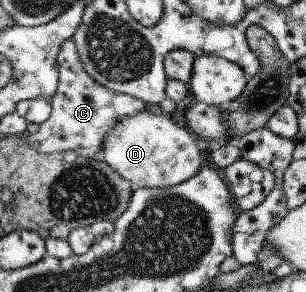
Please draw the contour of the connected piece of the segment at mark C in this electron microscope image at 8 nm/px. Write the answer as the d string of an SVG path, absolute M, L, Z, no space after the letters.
M73 40L65 41L58 54L58 89L55 92L53 114L51 118L40 124L40 130L35 134L27 134L28 141L37 150L47 153L72 151L83 158L91 158L103 149L103 140L111 128L127 116L135 116L143 112L145 104L138 98L125 93L116 93L95 82L79 58L78 47Z

